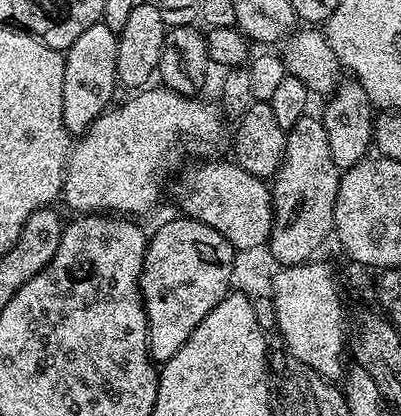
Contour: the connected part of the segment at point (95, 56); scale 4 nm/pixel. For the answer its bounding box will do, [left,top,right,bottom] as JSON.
[61,23,118,135]

